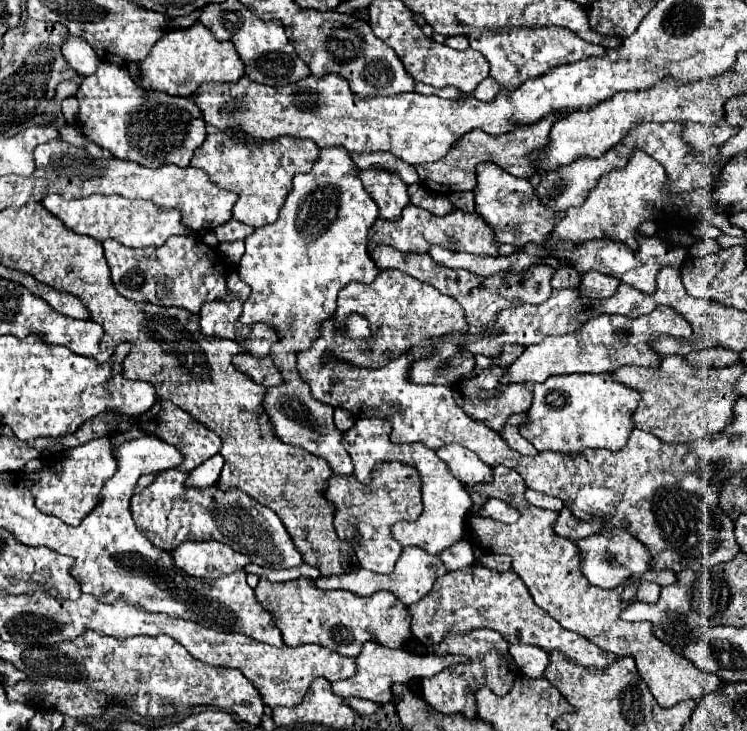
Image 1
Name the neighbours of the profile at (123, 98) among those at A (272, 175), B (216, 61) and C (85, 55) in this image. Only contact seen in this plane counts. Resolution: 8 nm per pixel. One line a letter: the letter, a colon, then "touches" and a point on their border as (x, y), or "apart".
A: touches (197, 149)
B: touches (154, 90)
C: touches (92, 73)

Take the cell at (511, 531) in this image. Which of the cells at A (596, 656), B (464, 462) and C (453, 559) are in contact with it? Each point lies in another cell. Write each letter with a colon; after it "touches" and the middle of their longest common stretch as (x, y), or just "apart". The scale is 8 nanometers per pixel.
A: touches (554, 618)
B: touches (484, 482)
C: touches (469, 542)

